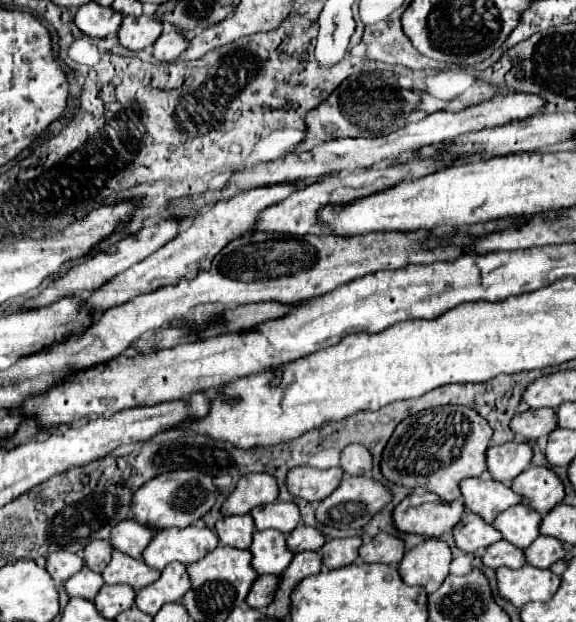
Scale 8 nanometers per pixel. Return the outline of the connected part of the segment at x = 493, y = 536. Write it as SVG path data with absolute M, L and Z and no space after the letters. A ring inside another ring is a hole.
M467 512L453 528L453 538L457 548L461 548L463 552L475 552L477 548L487 548L493 542L499 542L503 536L481 516L477 516L475 512Z

